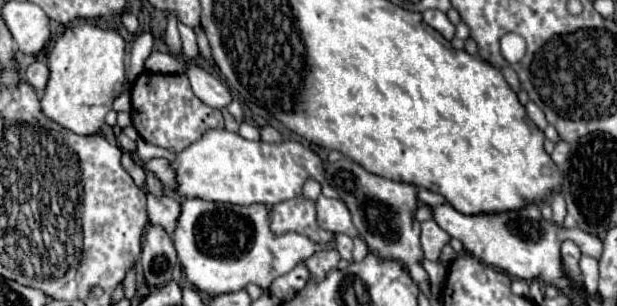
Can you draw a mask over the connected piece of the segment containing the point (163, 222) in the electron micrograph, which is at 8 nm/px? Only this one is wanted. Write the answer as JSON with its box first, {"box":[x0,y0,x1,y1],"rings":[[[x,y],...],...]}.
{"box":[147,198,181,236],"rings":[[[147,198],[147,214],[151,226],[161,226],[169,236],[173,236],[181,214],[181,202],[177,198]]]}

